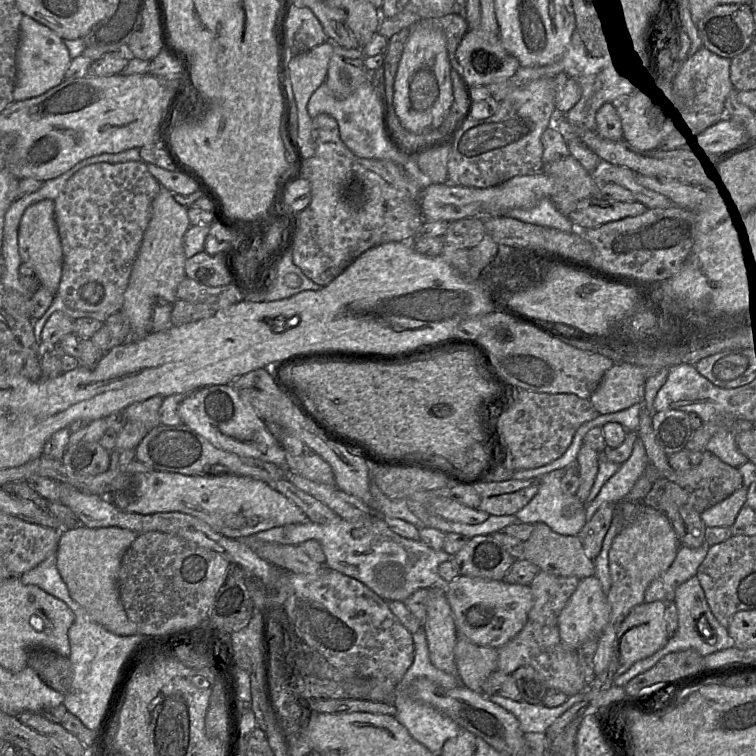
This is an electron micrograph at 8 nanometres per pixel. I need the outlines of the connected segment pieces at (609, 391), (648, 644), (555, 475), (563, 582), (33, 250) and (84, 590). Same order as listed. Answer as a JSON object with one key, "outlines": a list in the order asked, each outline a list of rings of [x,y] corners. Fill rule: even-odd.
{"outlines":[[[[617,362],[604,374],[589,400],[599,415],[625,410],[644,398],[646,369]]],[[[664,601],[643,602],[633,607],[621,623],[614,641],[613,655],[608,667],[588,684],[591,690],[608,690],[619,675],[634,663],[643,660],[661,649],[669,638],[665,621],[667,603]]],[[[561,468],[540,477],[537,494],[515,514],[521,523],[544,523],[558,534],[578,535],[586,524],[585,504],[576,495],[562,493],[560,484],[564,475],[566,470]],[[565,507],[575,507],[575,514],[565,517]]],[[[539,571],[529,584],[534,604],[528,613],[528,620],[545,626],[556,626],[557,619],[581,579],[570,576],[556,576]]],[[[44,199],[30,205],[24,212],[18,230],[19,254],[22,263],[30,265],[40,285],[57,293],[63,266],[63,251],[54,216],[55,202]]],[[[77,525],[64,528],[56,551],[57,569],[69,594],[89,614],[91,619],[117,636],[137,634],[129,621],[119,593],[121,560],[139,534],[119,527],[87,528]]]]}

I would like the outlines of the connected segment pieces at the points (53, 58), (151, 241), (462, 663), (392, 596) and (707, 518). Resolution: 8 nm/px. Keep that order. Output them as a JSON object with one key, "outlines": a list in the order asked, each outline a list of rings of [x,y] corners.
{"outlines":[[[[24,15],[20,20],[19,42],[16,53],[16,83],[13,91],[15,102],[40,96],[65,80],[71,62],[64,40],[53,30]]],[[[164,187],[152,202],[150,220],[144,232],[140,248],[133,263],[122,314],[129,320],[131,339],[138,340],[150,333],[163,331],[171,326],[171,312],[177,300],[176,290],[186,277],[187,260],[183,238],[191,226],[187,208],[177,203],[173,193]]],[[[457,636],[454,657],[460,684],[474,692],[482,693],[486,678],[498,671],[498,649],[476,645],[463,636]]],[[[344,519],[328,524],[306,520],[258,532],[255,539],[288,545],[317,540],[325,554],[325,565],[328,568],[360,581],[385,601],[404,602],[418,589],[448,584],[441,582],[438,566],[453,557],[443,549],[433,550],[420,540],[403,538],[389,527],[373,527],[370,522],[350,522]]],[[[741,486],[729,497],[700,513],[706,527],[731,527],[746,505],[747,487]]]]}

